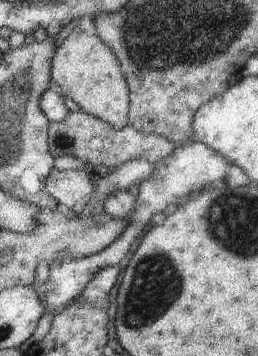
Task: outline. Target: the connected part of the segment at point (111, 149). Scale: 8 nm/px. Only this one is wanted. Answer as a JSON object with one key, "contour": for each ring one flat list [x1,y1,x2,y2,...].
{"contour":[[74,111,64,121,53,122,49,125,49,148,54,157,69,155,76,157,87,166,87,170,104,167,112,171,127,161,140,160,154,163,170,157,170,153,176,146,160,135,146,135,140,133,134,126,126,126,124,129,114,129,113,125,98,119,86,112]]}

